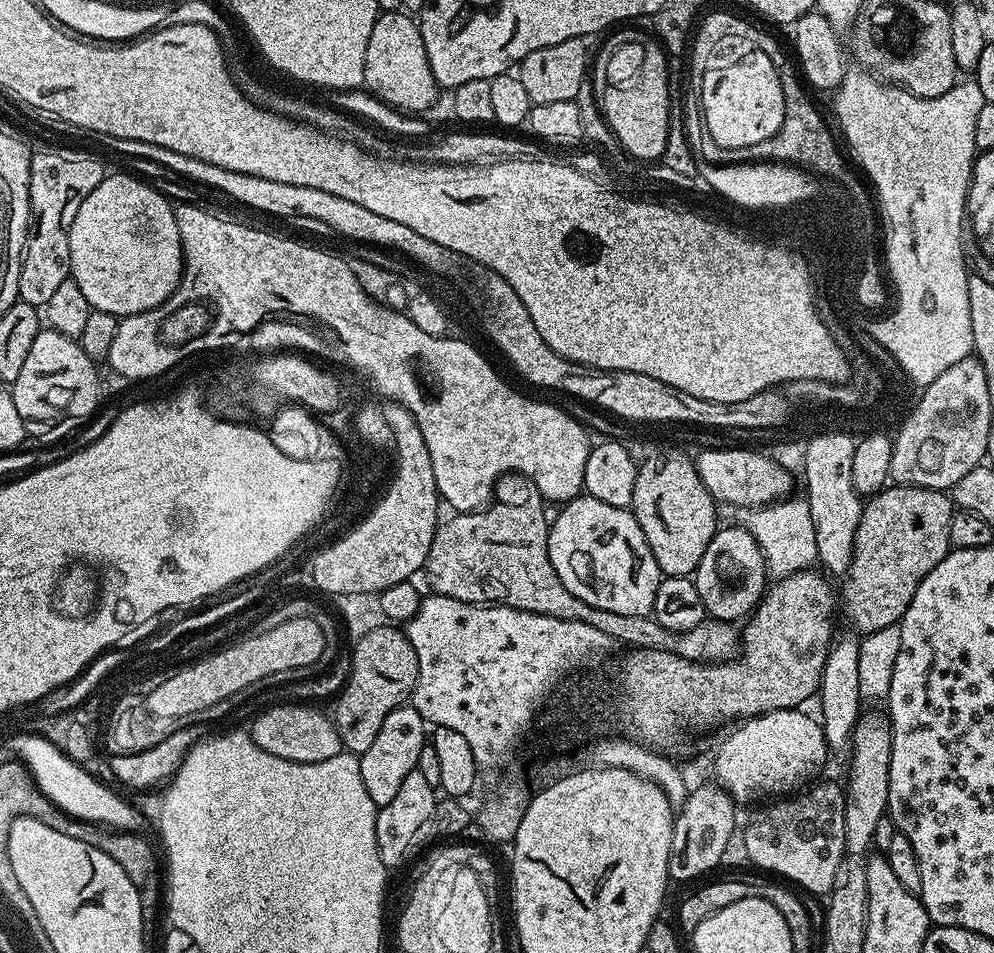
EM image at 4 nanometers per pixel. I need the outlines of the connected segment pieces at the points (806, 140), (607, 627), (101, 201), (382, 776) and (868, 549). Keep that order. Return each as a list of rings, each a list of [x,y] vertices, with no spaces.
[[[789,59],[786,66],[780,67],[779,70],[784,95],[782,126],[770,138],[766,138],[766,142],[754,142],[754,146],[745,148],[723,148],[715,144],[713,140],[705,139],[703,141],[705,161],[713,164],[750,164],[753,162],[757,164],[791,164],[820,178],[823,176],[835,178],[846,165],[845,153],[842,151],[841,145],[838,140],[838,145],[836,145],[836,140],[832,137],[832,132],[828,129],[823,114],[816,109],[815,102],[808,97],[809,89],[806,87],[797,65]]]
[[[508,472],[496,482],[494,493],[495,502],[479,512],[461,512],[453,515],[453,520],[448,520],[437,527],[434,538],[430,542],[430,554],[426,565],[428,580],[432,583],[431,591],[437,596],[458,598],[458,602],[471,604],[505,604],[508,608],[526,610],[534,614],[546,614],[554,618],[566,618],[586,622],[586,626],[594,626],[602,630],[617,645],[628,644],[629,649],[646,648],[648,650],[666,650],[668,653],[678,654],[692,663],[720,663],[729,660],[739,651],[739,629],[727,620],[718,620],[705,617],[705,620],[694,627],[693,630],[684,632],[666,630],[657,622],[655,615],[639,616],[638,614],[614,614],[606,610],[598,610],[582,598],[574,598],[566,586],[562,586],[562,578],[550,566],[548,553],[549,517],[544,517],[546,501],[541,496],[538,486],[529,476],[521,472]]]
[[[105,175],[104,180],[90,190],[86,202],[78,206],[74,226],[70,226],[70,266],[70,279],[97,312],[123,318],[159,308],[180,285],[180,274],[184,271],[184,251],[173,205],[168,205],[167,198],[158,189],[132,176]]]
[[[401,706],[390,710],[386,714],[386,722],[378,730],[378,735],[370,745],[370,750],[359,753],[360,769],[362,770],[362,783],[370,793],[370,798],[376,803],[377,809],[386,806],[402,786],[406,774],[416,771],[416,763],[426,747],[425,720],[420,717],[418,710],[411,706]]]
[[[889,486],[876,496],[867,497],[860,509],[858,530],[854,534],[852,566],[844,580],[844,612],[848,620],[860,634],[877,632],[891,624],[903,620],[922,578],[946,558],[952,543],[950,542],[950,522],[954,505],[943,491],[934,488],[906,488]]]

